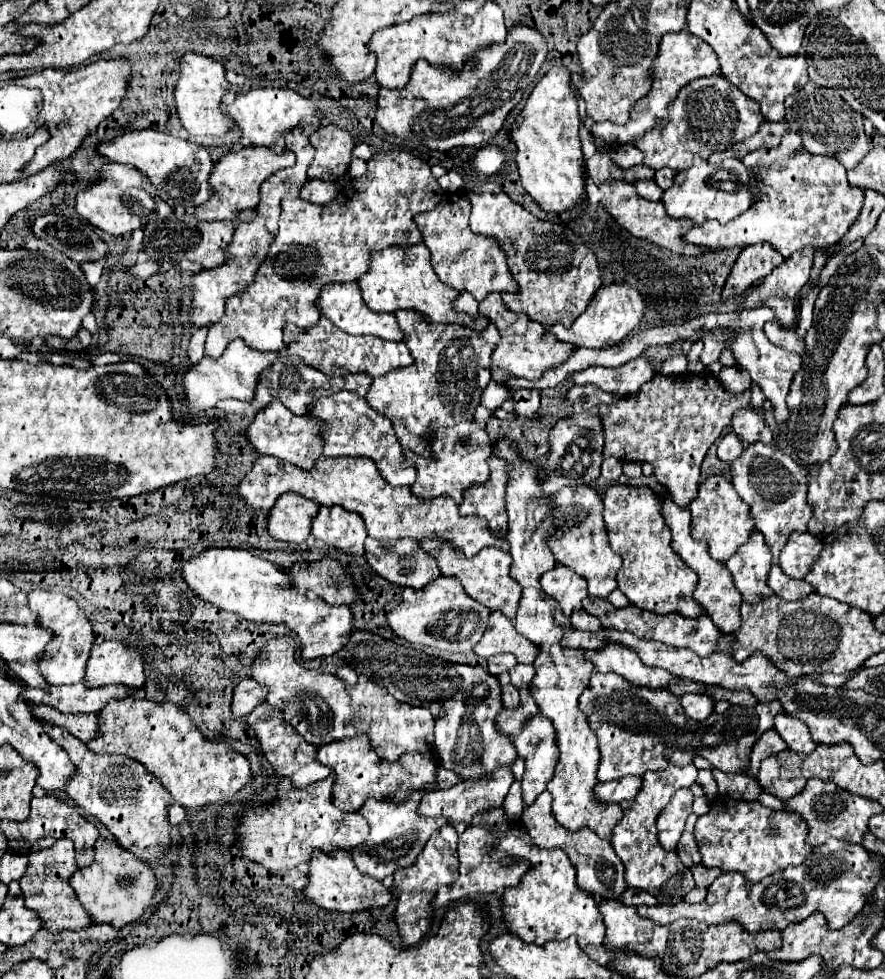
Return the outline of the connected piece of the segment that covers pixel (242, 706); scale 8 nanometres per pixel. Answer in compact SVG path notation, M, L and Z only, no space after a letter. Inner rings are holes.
M253 679L239 681L233 691L233 703L231 703L233 719L249 715L263 699L265 699L265 689L261 689L261 685L255 685Z

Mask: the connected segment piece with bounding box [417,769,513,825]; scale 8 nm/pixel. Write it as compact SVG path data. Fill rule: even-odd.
M501 769L501 773L493 773L493 777L485 777L485 781L459 781L457 785L449 787L449 789L437 789L437 791L429 791L423 795L419 807L417 807L417 815L419 817L445 817L449 825L471 825L473 817L491 809L499 809L503 805L503 799L509 791L513 783L513 773L511 769Z

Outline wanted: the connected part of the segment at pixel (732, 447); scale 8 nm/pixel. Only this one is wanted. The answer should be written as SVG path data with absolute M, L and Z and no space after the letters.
M735 431L723 435L723 439L717 445L717 457L721 461L733 461L739 457L739 453L745 449L745 443L737 437Z

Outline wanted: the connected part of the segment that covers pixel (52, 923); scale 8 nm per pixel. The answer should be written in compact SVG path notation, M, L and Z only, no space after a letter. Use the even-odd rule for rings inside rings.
M61 839L51 849L31 855L27 871L19 879L23 897L25 897L25 905L41 917L43 929L47 929L51 933L59 933L65 929L85 929L85 927L93 925L91 917L85 913L83 905L79 903L79 899L73 893L73 887L69 885L69 877L75 871L77 871L77 865L75 865L73 841Z

